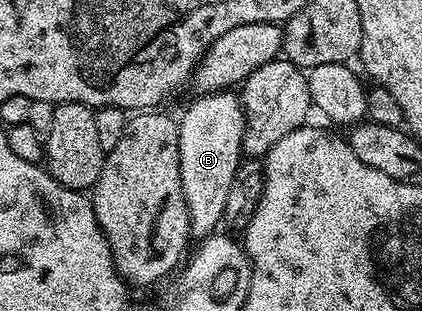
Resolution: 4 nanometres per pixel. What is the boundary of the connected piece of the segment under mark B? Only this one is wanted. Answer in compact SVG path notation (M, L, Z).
M234 91L203 93L183 111L178 121L180 135L180 183L190 216L190 236L195 242L219 232L223 224L228 191L239 165L244 160L242 140L246 130L246 112Z

